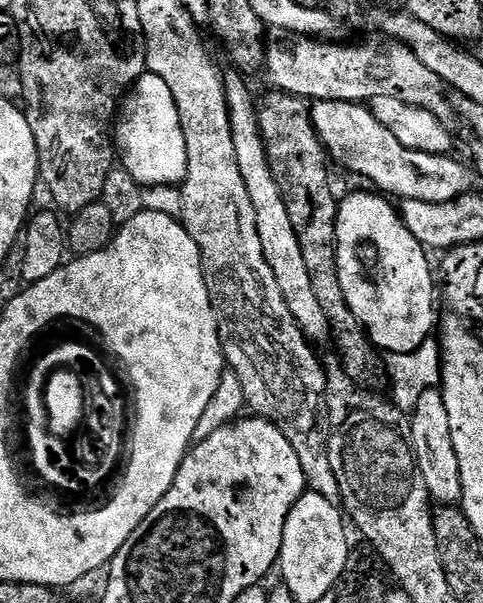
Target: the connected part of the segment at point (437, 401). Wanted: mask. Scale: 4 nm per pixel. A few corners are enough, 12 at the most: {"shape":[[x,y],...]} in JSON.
{"shape":[[437,388],[409,425],[425,489],[438,505],[461,499],[447,402]]}

